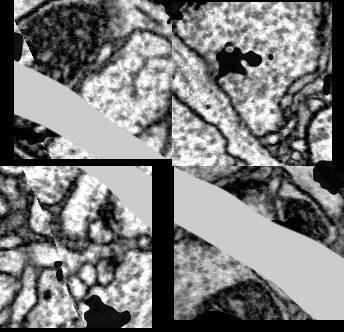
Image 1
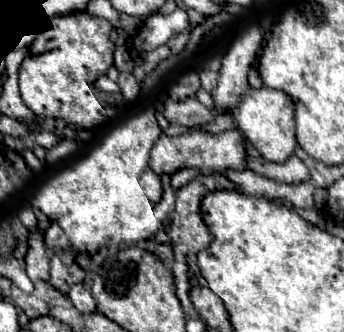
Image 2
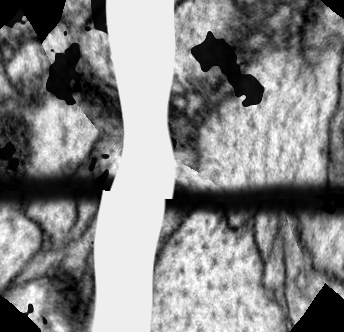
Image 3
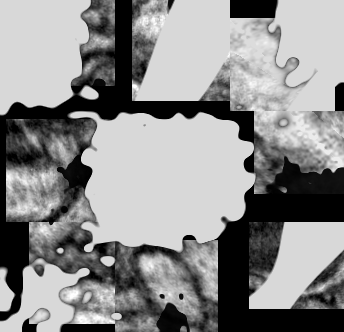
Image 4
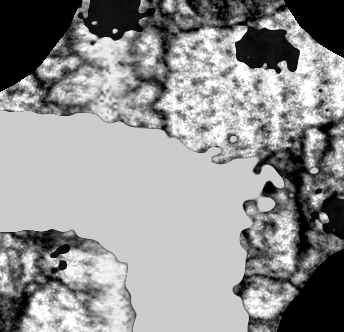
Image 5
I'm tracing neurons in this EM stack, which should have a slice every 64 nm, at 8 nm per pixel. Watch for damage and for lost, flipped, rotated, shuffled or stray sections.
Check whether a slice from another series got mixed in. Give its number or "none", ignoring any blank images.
1

